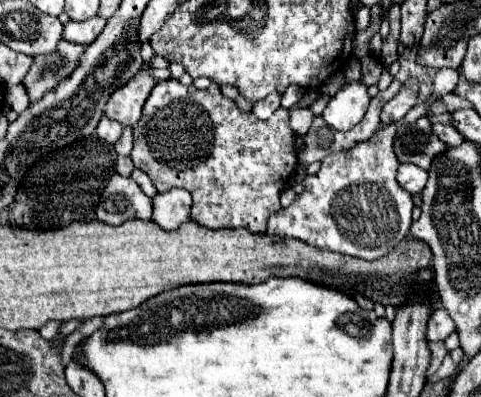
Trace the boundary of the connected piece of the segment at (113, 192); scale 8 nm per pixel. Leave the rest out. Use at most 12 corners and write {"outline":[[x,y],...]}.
{"outline":[[114,175],[96,215],[108,225],[150,221],[148,199],[130,177]]}

